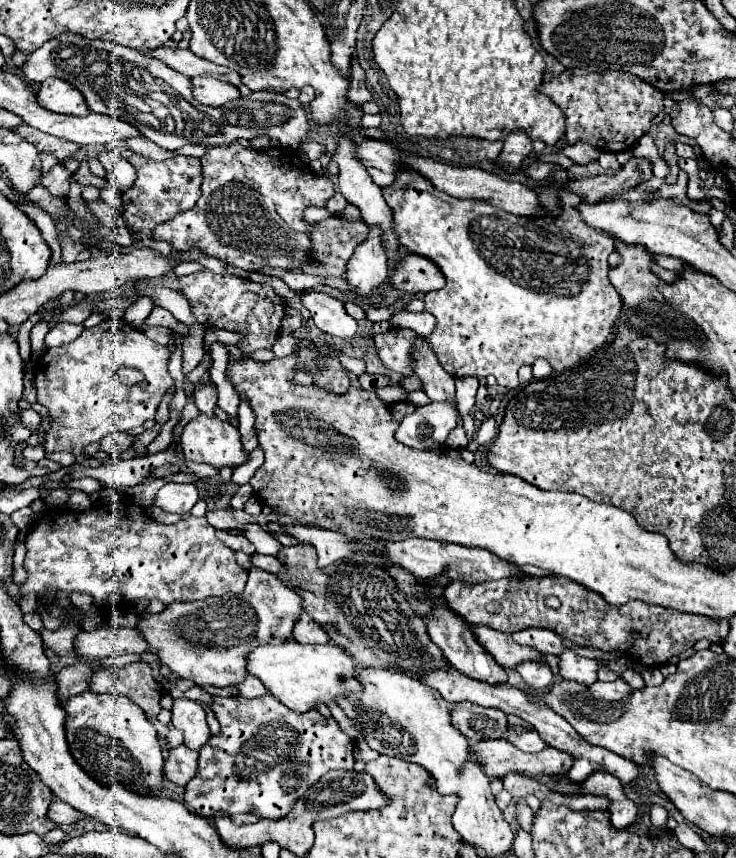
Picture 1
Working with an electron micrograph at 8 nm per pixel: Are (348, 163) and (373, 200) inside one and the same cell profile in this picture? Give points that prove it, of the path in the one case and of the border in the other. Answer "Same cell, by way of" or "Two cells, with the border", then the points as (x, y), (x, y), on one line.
Same cell, by way of (359, 182)

